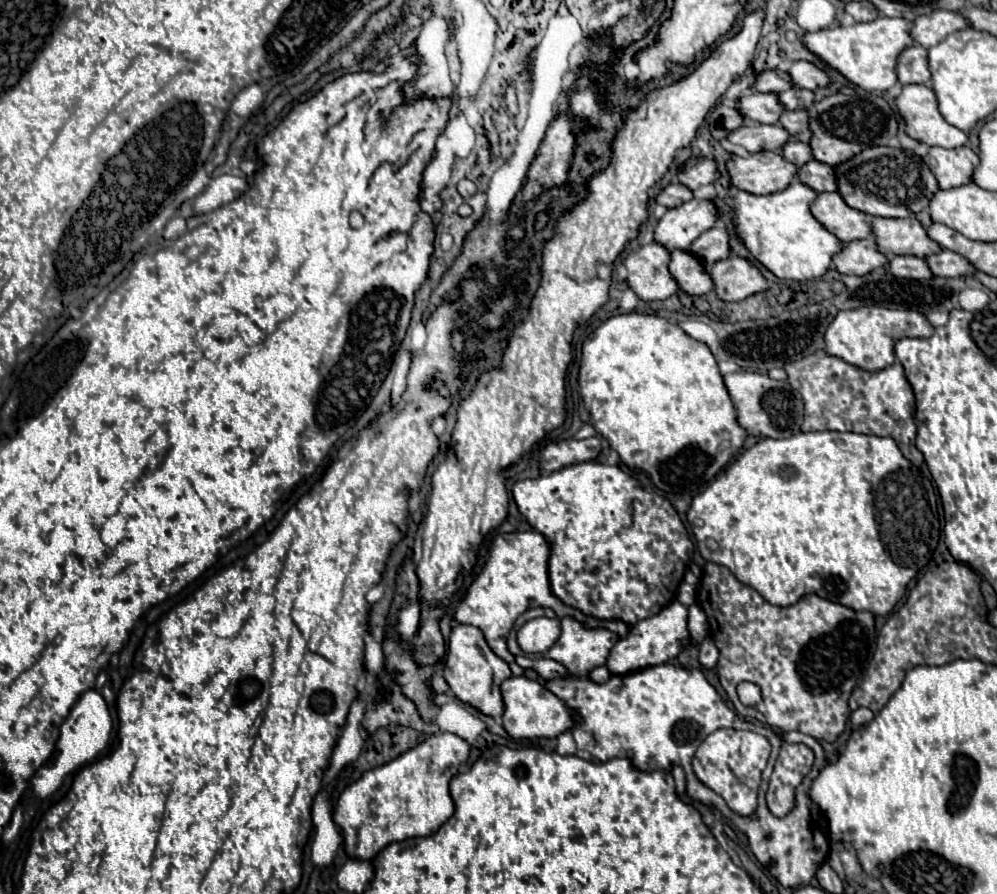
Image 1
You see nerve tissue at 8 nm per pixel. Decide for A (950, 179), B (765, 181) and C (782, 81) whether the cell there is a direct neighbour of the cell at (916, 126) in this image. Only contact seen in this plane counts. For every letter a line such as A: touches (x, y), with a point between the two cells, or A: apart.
A: touches (946, 147)
B: apart
C: apart

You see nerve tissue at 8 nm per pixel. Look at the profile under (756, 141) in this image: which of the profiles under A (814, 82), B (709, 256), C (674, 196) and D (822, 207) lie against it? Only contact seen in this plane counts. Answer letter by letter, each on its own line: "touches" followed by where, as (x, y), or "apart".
A: apart
B: apart
C: apart
D: apart

